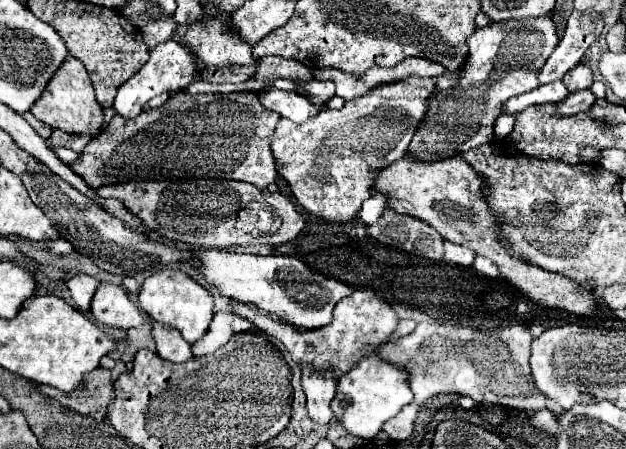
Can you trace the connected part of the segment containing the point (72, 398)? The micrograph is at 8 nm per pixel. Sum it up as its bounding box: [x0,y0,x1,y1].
[41,369,115,421]

